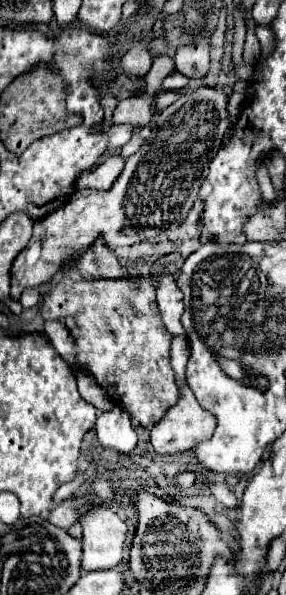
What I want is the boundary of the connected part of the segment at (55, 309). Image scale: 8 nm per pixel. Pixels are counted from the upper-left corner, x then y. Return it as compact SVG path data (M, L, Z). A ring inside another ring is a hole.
M137 275L129 279L99 279L99 281L71 281L63 279L61 283L53 285L53 289L43 297L41 307L43 319L65 319L73 315L79 325L79 337L75 341L77 347L77 361L79 365L89 371L95 381L111 395L111 399L125 409L137 423L145 429L153 429L157 421L177 403L179 391L175 383L173 369L169 365L169 345L171 333L161 325L161 313L157 313L155 305L155 287L151 285L149 277Z

